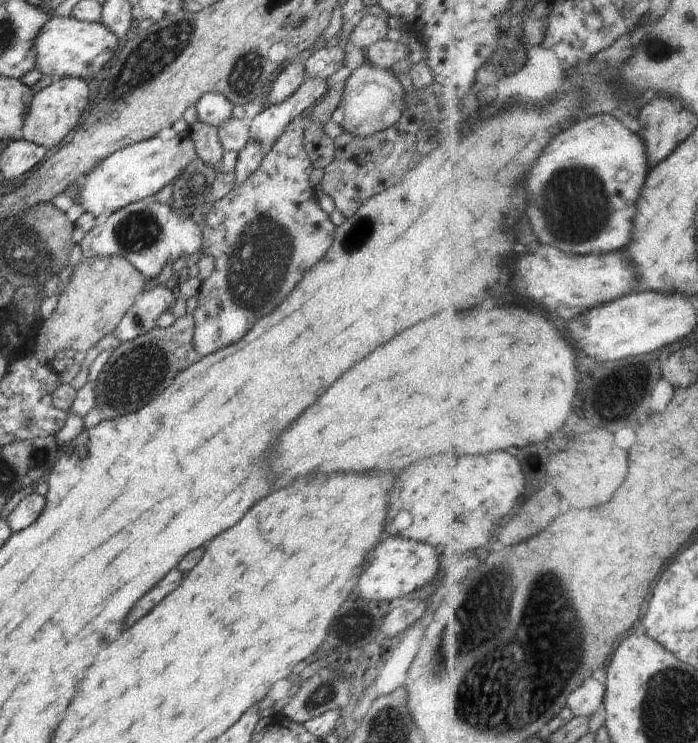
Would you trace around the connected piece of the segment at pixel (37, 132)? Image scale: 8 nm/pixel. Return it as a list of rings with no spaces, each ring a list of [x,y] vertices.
[[[62,77],[60,80],[40,89],[29,102],[25,112],[21,136],[25,141],[44,147],[46,150],[58,146],[68,132],[76,128],[90,102],[90,81],[74,77]]]

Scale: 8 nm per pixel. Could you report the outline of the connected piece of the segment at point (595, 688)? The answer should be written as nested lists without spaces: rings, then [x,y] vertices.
[[[588,678],[588,682],[572,694],[568,706],[574,711],[576,717],[590,717],[605,704],[607,685],[596,678]]]

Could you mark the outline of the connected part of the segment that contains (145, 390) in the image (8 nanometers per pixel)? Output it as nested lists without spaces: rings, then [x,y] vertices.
[[[192,314],[180,317],[171,326],[154,327],[131,341],[124,341],[112,350],[95,382],[95,407],[101,410],[102,420],[118,418],[140,410],[158,398],[179,372],[192,366],[203,356],[196,352],[192,339],[195,318]]]

